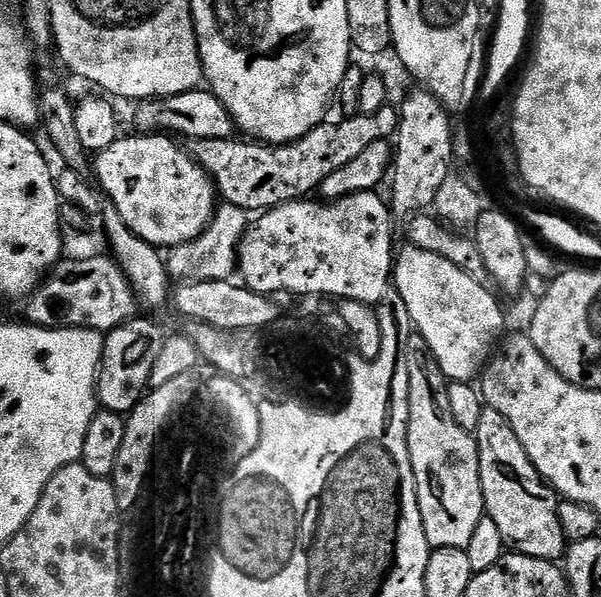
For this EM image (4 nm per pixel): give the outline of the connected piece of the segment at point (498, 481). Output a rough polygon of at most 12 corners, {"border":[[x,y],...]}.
{"border":[[496,410],[473,433],[486,517],[517,554],[562,559],[556,495]]}

